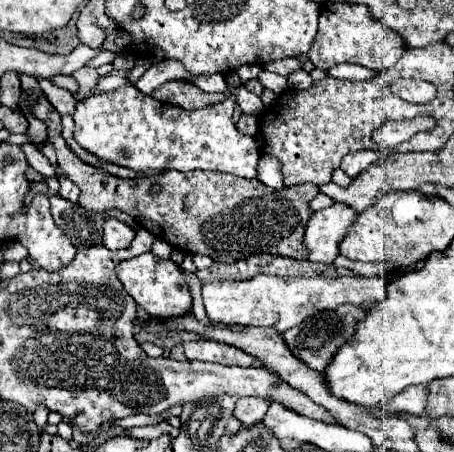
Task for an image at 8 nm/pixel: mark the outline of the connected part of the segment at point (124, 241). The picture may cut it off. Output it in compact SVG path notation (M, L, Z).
M115 217L106 218L104 222L103 245L109 250L128 248L136 236L136 230L128 227Z

